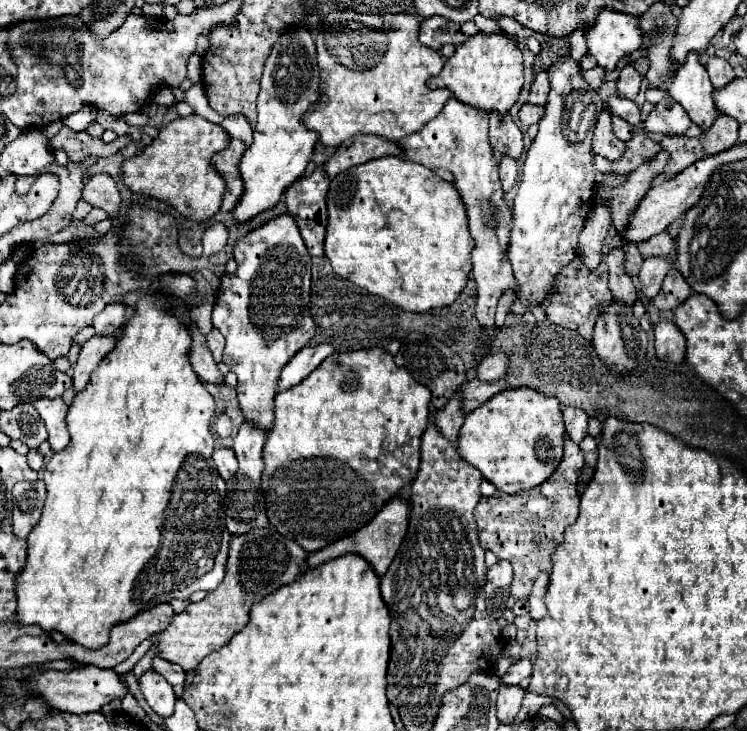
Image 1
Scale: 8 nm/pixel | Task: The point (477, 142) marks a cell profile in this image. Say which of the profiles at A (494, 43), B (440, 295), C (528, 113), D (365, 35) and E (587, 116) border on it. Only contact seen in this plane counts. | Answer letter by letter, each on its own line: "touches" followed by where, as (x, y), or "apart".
A: touches (470, 105)
B: touches (468, 225)
C: apart
D: touches (427, 121)
E: touches (508, 248)

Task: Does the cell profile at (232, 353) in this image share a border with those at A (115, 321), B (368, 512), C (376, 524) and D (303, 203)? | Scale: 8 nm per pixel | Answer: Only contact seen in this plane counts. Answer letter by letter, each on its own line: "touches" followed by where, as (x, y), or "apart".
A: apart
B: touches (273, 410)
C: apart
D: touches (300, 232)

